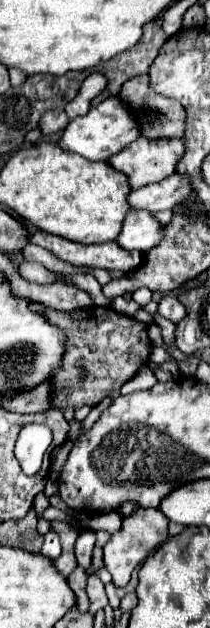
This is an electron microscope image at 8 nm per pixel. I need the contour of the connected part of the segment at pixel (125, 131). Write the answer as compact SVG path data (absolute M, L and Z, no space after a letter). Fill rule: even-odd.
M107 97L105 101L101 101L97 107L91 107L87 115L83 117L75 117L67 129L63 131L63 137L59 139L59 145L67 151L79 153L89 161L107 161L111 155L119 153L121 149L125 149L127 145L131 145L133 141L137 141L141 137L139 131L139 123L135 121L137 117L131 115L133 111L129 109L127 103L123 103L121 97Z

